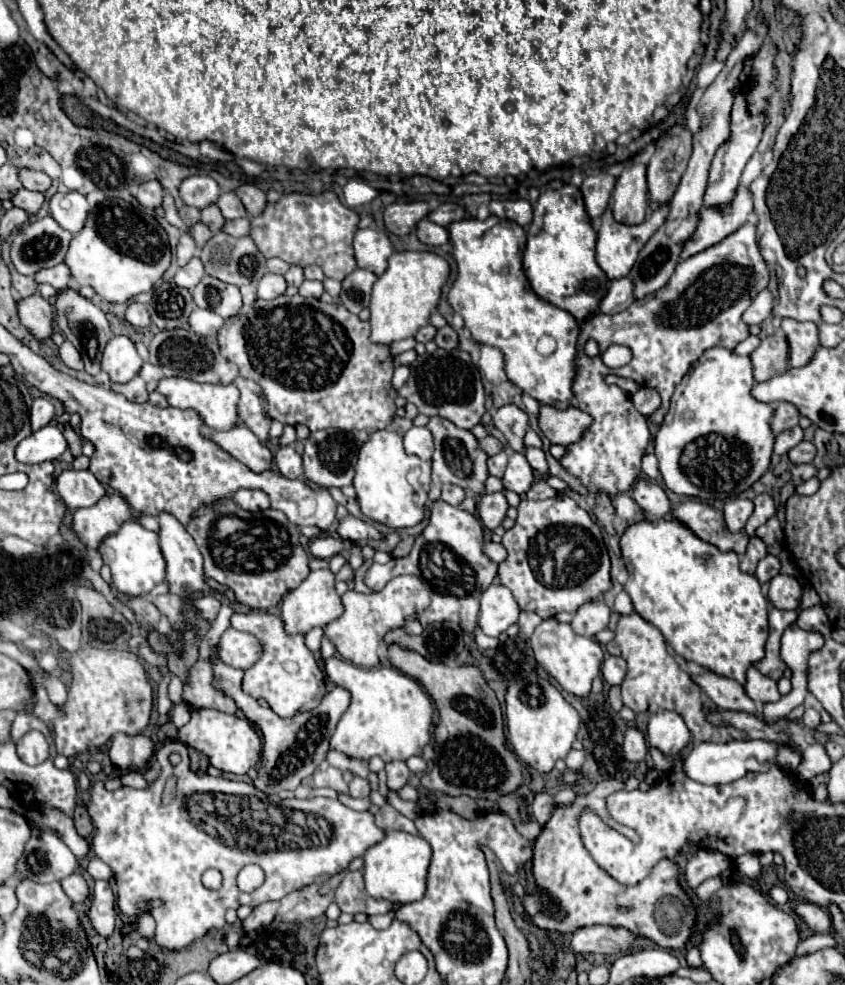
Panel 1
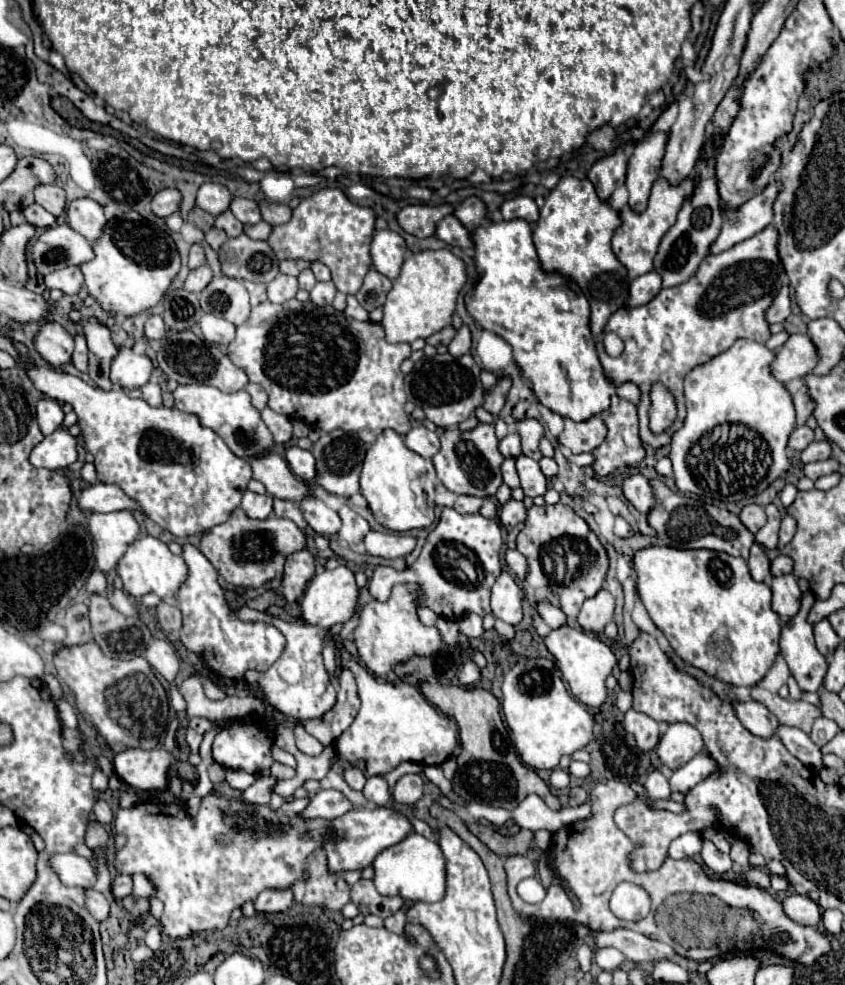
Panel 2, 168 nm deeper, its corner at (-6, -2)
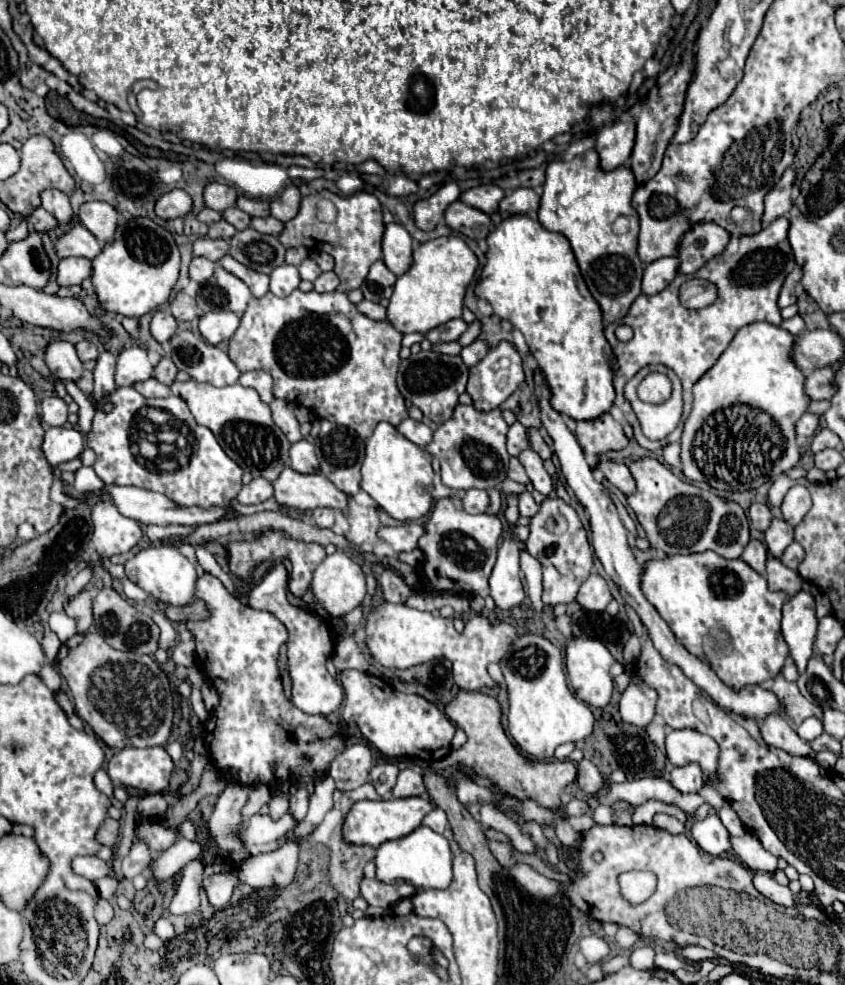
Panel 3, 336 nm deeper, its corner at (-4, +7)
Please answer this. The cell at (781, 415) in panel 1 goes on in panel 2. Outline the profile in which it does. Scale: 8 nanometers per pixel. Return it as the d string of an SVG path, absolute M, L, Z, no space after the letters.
M801 387L795 395L793 395L793 403L795 403L795 411L797 411L797 427L805 425L805 421L811 417L813 413L813 399L807 395L807 389Z

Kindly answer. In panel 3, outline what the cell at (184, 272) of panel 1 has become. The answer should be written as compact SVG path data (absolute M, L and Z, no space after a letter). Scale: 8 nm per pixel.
M193 258L189 264L189 276L191 280L203 284L205 280L209 280L213 276L215 270L215 262L207 260L207 258Z

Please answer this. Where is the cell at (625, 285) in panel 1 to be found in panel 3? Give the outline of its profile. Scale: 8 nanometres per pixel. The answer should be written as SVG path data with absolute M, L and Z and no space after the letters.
M659 258L645 268L643 294L659 294L679 272L679 258Z

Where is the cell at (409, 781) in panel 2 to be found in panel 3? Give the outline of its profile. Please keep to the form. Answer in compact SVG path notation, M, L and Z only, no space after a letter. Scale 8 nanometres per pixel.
M401 770L397 784L393 788L393 796L395 798L409 798L409 796L421 796L425 794L427 788L423 784L423 776L417 770Z

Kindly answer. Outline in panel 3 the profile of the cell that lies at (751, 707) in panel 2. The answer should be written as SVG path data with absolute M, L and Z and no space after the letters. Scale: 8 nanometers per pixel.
M771 714L769 718L765 718L765 722L759 724L761 728L761 736L769 746L781 748L791 756L809 756L815 758L815 750L803 742L797 732L789 726L789 722L781 716L781 714Z

